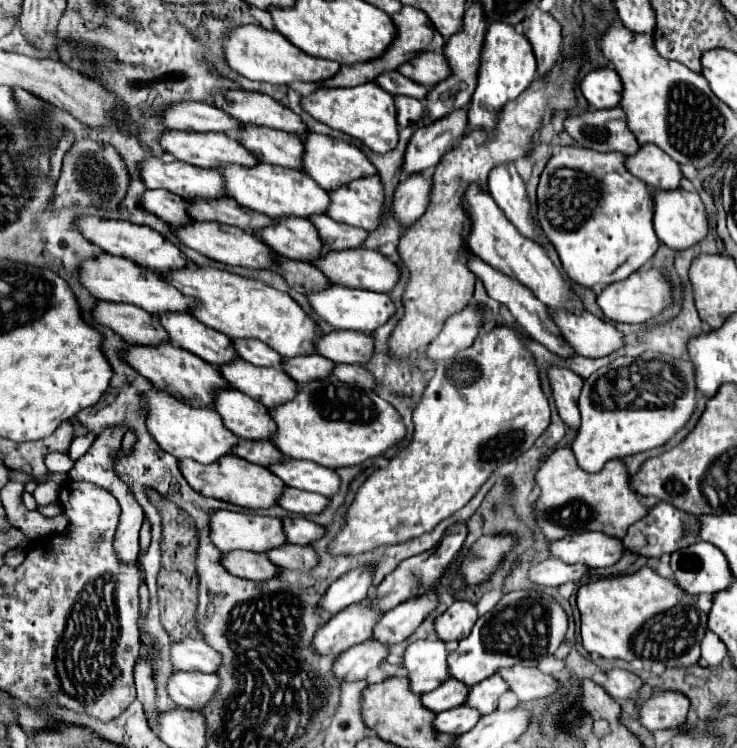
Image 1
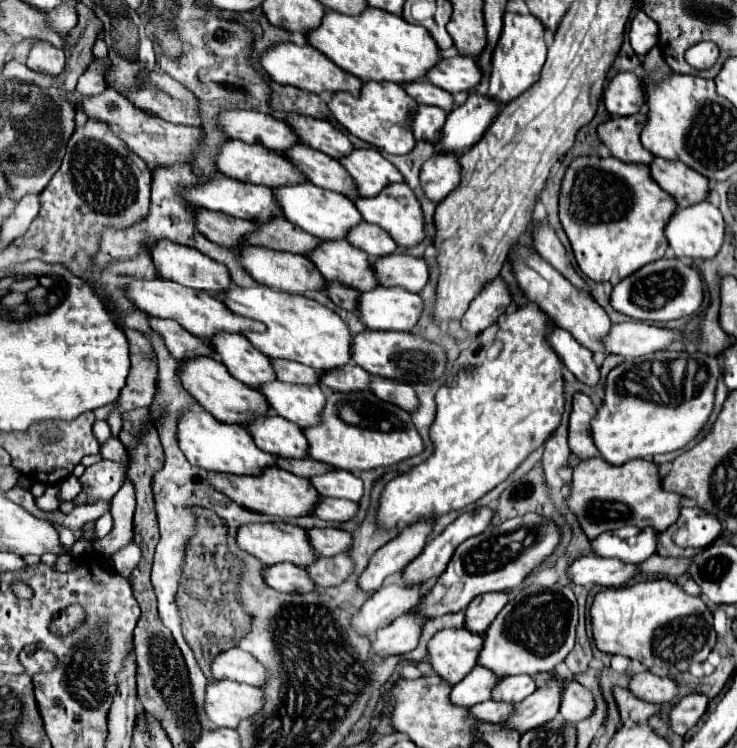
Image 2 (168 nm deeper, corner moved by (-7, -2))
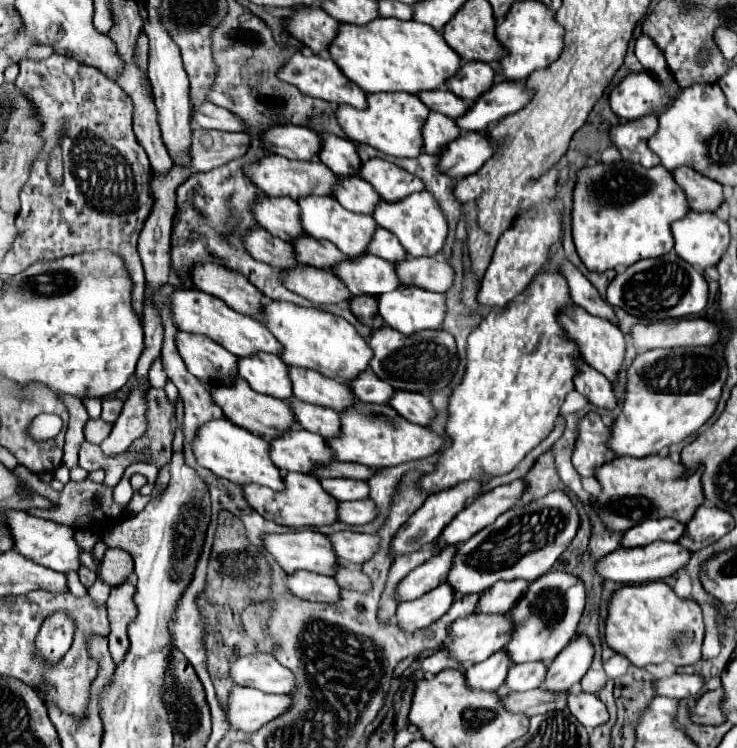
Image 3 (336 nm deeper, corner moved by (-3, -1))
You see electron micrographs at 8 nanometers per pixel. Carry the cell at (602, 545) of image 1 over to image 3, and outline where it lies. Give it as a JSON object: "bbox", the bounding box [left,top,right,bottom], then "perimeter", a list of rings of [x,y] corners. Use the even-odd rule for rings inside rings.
{"bbox":[624,518,686,548],"perimeter":[[[660,518],[660,520],[646,520],[630,530],[624,532],[624,548],[636,548],[646,546],[656,540],[668,540],[676,542],[684,534],[686,524],[674,520],[674,518]]]}

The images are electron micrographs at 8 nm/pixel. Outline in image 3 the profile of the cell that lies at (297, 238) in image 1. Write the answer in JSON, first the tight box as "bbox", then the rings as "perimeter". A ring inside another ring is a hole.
{"bbox":[334,254,400,296],"perimeter":[[[364,254],[364,258],[348,258],[340,262],[334,268],[334,272],[354,296],[356,294],[380,296],[400,286],[394,264],[384,258],[376,258],[374,254]]]}

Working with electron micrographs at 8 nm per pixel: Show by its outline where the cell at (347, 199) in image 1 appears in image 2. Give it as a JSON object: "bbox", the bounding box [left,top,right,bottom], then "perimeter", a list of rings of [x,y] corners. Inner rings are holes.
{"bbox":[354,183,424,247],"perimeter":[[[390,183],[376,197],[366,197],[366,199],[360,197],[354,201],[354,205],[366,223],[382,227],[400,247],[412,247],[424,239],[422,209],[416,195],[410,191],[406,183]]]}

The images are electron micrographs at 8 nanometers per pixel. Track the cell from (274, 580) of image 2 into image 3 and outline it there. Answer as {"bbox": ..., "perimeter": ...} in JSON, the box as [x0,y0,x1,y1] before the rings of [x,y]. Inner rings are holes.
{"bbox":[288,570,340,604],"perimeter":[[[300,570],[288,576],[288,586],[298,598],[308,600],[308,602],[334,604],[340,598],[340,586],[336,584],[336,580],[322,574]]]}

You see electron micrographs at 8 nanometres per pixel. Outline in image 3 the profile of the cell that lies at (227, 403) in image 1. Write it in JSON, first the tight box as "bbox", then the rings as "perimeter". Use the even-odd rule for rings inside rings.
{"bbox":[270,428,334,474],"perimeter":[[[302,428],[290,430],[284,436],[272,440],[270,442],[270,456],[272,456],[272,462],[282,472],[302,472],[302,474],[310,474],[314,468],[326,466],[326,464],[330,464],[334,460],[332,448],[326,446],[326,440],[320,438],[318,434],[312,434],[312,432],[302,430]]]}

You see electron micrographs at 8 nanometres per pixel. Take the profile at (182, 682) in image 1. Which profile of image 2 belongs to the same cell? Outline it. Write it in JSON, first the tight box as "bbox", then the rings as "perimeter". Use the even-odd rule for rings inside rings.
{"bbox":[204,681,262,729],"perimeter":[[[210,681],[206,685],[204,711],[216,727],[234,729],[240,719],[260,711],[262,703],[260,691],[246,683]]]}

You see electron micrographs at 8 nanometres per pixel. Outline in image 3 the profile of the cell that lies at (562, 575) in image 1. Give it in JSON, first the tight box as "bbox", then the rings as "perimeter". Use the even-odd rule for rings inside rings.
{"bbox":[598,542,692,584],"perimeter":[[[652,542],[652,546],[638,546],[638,548],[620,548],[612,554],[608,554],[608,558],[598,562],[598,572],[602,578],[606,580],[614,580],[614,582],[636,582],[636,584],[644,584],[644,582],[654,582],[654,580],[664,580],[672,574],[676,574],[678,570],[682,570],[688,560],[692,558],[692,552],[682,548],[678,542]]]}

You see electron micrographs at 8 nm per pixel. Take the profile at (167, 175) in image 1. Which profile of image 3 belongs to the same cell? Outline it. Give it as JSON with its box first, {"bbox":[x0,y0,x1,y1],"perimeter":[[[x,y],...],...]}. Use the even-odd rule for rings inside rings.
{"bbox":[254,194,304,242],"perimeter":[[[260,194],[254,204],[254,216],[264,230],[284,242],[292,242],[292,238],[300,238],[304,234],[300,226],[300,206],[292,198]]]}

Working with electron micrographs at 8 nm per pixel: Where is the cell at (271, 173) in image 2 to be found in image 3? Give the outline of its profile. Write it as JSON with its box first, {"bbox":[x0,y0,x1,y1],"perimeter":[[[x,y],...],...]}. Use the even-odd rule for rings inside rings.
{"bbox":[246,154,336,200],"perimeter":[[[270,154],[266,158],[262,158],[256,164],[246,166],[246,174],[252,178],[252,182],[268,196],[288,196],[292,200],[304,198],[304,196],[332,196],[334,184],[336,184],[336,176],[334,172],[324,166],[320,160],[314,162],[302,162],[302,160],[288,160],[284,156],[278,154]]]}

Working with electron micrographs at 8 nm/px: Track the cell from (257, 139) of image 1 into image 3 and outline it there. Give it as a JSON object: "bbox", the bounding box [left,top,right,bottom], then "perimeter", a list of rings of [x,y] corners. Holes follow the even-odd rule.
{"bbox":[334,176,382,214],"perimeter":[[[338,176],[334,196],[344,208],[358,214],[372,214],[382,200],[380,194],[376,194],[376,190],[360,176]]]}

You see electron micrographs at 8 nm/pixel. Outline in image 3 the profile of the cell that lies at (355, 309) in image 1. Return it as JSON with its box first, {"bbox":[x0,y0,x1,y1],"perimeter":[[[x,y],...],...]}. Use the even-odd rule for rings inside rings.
{"bbox":[378,286,446,334],"perimeter":[[[400,286],[388,294],[380,294],[378,308],[388,326],[402,334],[414,334],[442,326],[446,316],[446,294],[418,286]]]}

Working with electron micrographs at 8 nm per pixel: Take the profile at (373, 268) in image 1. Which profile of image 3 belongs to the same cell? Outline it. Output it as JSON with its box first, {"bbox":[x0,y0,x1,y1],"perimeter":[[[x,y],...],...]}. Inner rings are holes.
{"bbox":[396,256,454,292],"perimeter":[[[410,256],[396,264],[396,270],[400,272],[402,284],[414,284],[432,292],[446,292],[454,282],[454,268],[446,260],[436,260],[432,256]]]}

